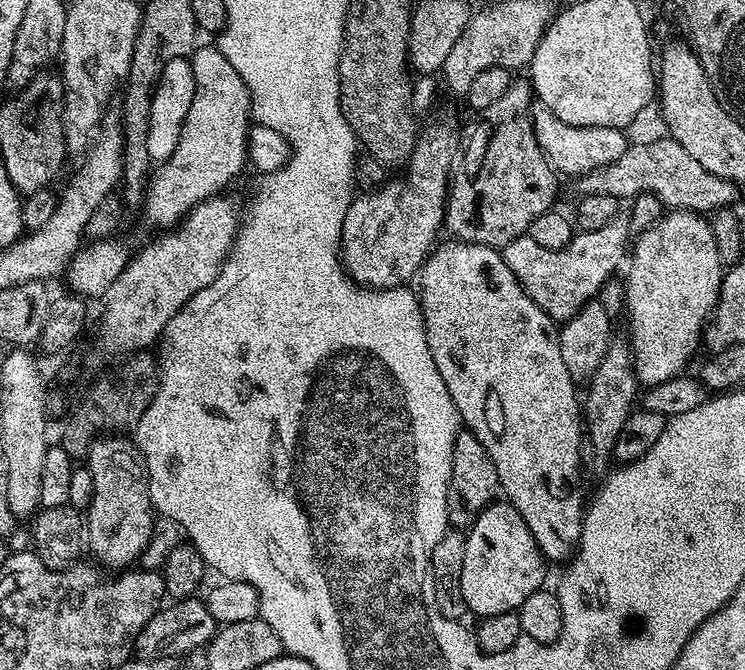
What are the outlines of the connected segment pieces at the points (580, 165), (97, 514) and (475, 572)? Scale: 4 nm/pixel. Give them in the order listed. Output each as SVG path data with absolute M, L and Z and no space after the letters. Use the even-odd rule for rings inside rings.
M537 103L532 109L532 129L545 158L561 177L573 176L573 178L579 178L586 172L605 168L610 162L622 158L622 154L627 150L630 143L629 137L624 137L625 133L618 128L611 128L610 126L570 126L566 122L562 122L562 118L554 118L552 111L541 103Z
M105 434L93 442L86 457L90 478L94 478L94 498L86 510L86 544L105 569L116 568L108 570L124 570L139 561L154 523L144 455L131 439L124 439L128 438Z
M493 502L480 511L480 516L467 529L466 558L462 562L462 598L476 618L506 614L520 609L526 598L542 588L545 583L546 561L540 553L530 526L518 514L513 504Z

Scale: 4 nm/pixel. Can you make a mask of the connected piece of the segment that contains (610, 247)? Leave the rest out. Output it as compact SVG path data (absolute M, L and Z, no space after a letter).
M616 222L607 224L602 226L600 232L595 233L594 240L600 244L573 242L562 250L542 250L542 246L534 242L534 238L525 234L506 245L502 249L502 255L506 266L510 266L514 278L518 278L522 290L530 294L532 301L550 319L563 322L574 318L574 314L593 303L601 286L617 275L616 267L619 266L620 259L622 264L626 256L626 248L620 244L627 245L630 240L629 229L619 228L618 225Z

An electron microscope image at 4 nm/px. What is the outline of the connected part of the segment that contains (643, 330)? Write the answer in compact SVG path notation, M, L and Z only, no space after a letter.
M665 211L657 224L639 233L635 240L627 261L626 317L628 316L628 328L632 331L632 365L637 381L641 385L651 386L681 375L686 369L684 367L691 362L696 347L702 344L706 325L716 311L716 300L720 296L720 282L724 278L725 269L718 258L718 246L714 246L712 225L698 212Z

